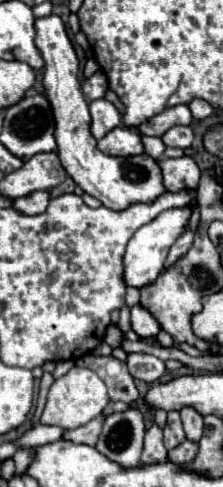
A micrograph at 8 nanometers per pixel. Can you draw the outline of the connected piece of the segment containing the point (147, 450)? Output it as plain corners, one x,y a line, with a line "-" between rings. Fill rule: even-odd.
153,423
147,433
145,433
145,447
141,455
141,463
155,463
155,461
165,461
167,459
167,449
163,445
163,429

